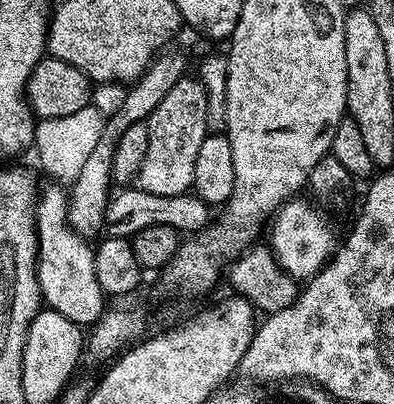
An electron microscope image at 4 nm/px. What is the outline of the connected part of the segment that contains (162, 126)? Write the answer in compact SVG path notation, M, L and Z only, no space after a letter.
M183 77L176 81L168 97L164 97L164 101L156 105L148 120L150 148L148 157L144 157L144 165L140 165L136 180L136 186L140 190L161 195L184 195L193 188L196 152L208 134L207 113L208 97L200 79Z

